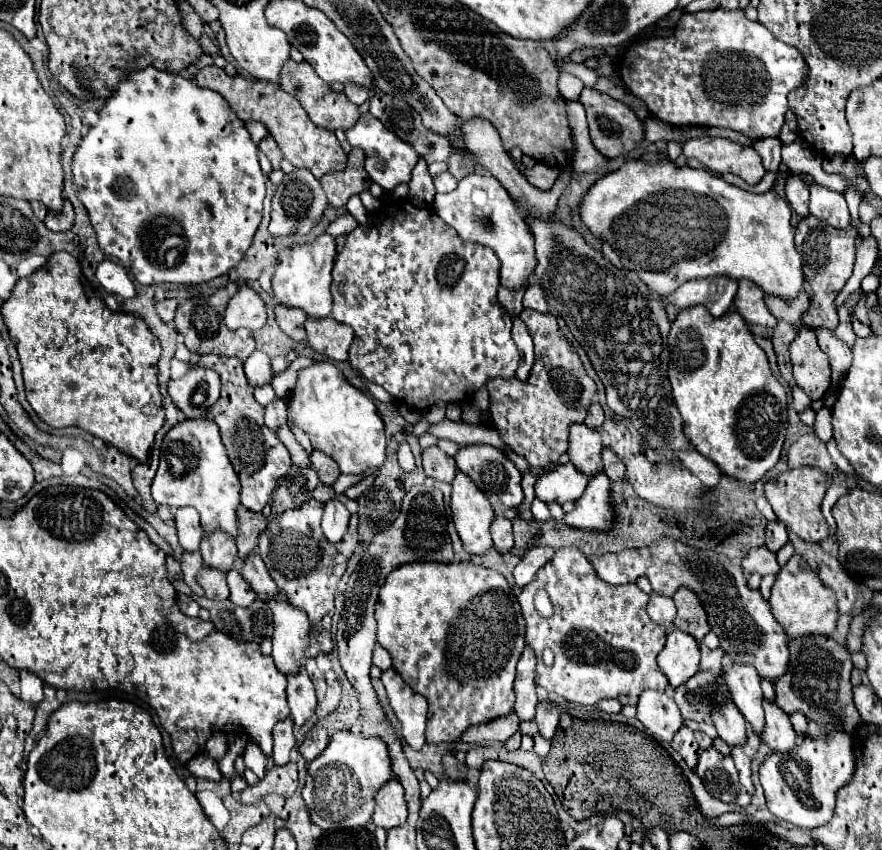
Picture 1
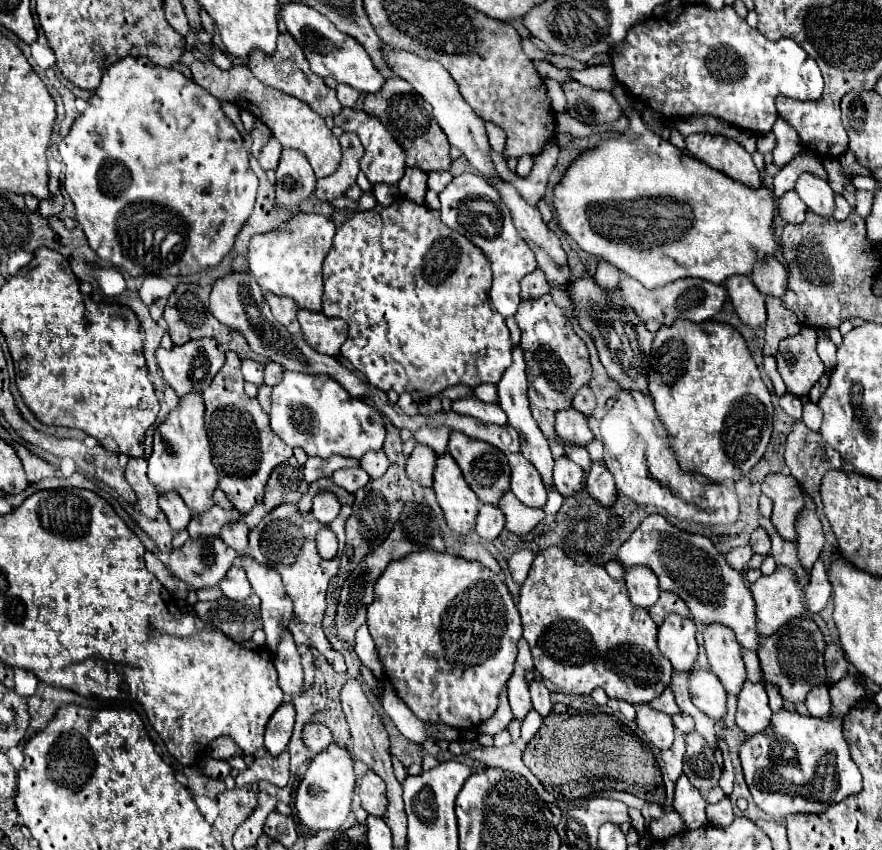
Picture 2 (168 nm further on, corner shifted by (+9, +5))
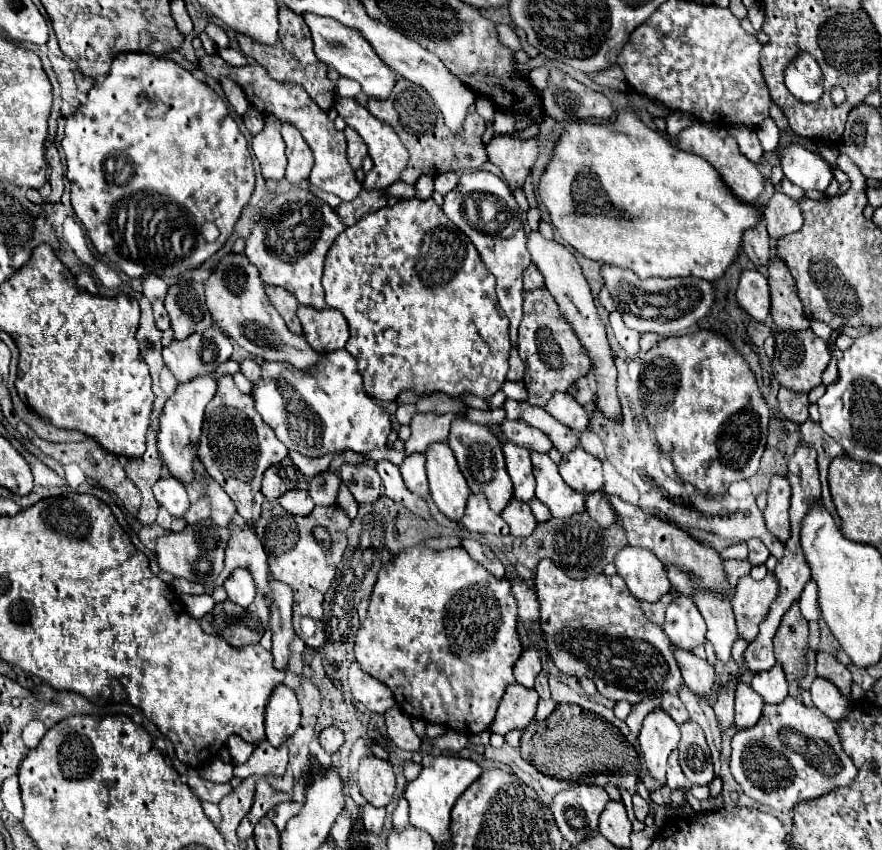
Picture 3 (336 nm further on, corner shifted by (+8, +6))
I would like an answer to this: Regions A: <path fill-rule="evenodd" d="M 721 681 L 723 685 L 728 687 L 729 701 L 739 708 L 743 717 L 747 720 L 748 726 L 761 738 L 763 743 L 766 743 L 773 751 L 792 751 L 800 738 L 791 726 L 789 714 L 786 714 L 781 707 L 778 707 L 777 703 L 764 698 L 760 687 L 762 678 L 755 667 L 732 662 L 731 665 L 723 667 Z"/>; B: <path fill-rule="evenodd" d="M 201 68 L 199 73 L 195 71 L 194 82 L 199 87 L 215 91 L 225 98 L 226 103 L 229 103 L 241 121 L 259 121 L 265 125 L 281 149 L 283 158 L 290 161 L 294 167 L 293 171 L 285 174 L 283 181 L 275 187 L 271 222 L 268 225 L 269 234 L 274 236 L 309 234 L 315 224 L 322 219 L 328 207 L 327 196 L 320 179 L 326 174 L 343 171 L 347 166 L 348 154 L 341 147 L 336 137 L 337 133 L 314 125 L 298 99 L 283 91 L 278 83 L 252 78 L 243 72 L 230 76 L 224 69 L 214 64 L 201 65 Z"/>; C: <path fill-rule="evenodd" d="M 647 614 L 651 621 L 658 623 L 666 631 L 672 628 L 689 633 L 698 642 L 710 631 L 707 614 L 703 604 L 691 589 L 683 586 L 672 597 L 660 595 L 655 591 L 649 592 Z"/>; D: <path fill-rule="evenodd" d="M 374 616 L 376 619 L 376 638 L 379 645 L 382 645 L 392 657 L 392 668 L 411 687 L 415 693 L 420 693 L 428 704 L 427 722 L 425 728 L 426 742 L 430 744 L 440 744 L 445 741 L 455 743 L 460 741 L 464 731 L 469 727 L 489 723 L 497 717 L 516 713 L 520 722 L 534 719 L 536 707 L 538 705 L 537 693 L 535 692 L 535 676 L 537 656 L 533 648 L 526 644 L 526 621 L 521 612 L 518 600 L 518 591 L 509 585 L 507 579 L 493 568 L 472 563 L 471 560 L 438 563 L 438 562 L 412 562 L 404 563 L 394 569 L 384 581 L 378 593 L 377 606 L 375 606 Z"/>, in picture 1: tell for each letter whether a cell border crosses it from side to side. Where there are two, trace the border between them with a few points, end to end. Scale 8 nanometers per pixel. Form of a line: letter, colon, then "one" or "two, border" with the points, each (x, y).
A: two, border (765, 699), (761, 703), (764, 727), (759, 735)
B: two, border (294, 168), (307, 169), (319, 180)
C: two, border (672, 597), (676, 611), (672, 618), (674, 627)
D: two, border (525, 643), (515, 665), (513, 679), (514, 711)

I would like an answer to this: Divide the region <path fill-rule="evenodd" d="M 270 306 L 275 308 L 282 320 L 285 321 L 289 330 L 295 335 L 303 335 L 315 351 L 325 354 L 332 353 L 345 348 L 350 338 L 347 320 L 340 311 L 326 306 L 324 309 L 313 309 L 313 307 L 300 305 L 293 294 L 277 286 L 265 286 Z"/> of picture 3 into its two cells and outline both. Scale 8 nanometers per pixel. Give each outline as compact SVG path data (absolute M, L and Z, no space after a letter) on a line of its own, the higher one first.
M265 286L270 306L275 308L282 320L285 321L289 330L295 335L303 335L302 325L296 311L300 307L293 294L277 286Z
M300 305L296 313L302 325L303 336L312 349L325 354L345 348L350 331L340 311L329 306L317 310Z

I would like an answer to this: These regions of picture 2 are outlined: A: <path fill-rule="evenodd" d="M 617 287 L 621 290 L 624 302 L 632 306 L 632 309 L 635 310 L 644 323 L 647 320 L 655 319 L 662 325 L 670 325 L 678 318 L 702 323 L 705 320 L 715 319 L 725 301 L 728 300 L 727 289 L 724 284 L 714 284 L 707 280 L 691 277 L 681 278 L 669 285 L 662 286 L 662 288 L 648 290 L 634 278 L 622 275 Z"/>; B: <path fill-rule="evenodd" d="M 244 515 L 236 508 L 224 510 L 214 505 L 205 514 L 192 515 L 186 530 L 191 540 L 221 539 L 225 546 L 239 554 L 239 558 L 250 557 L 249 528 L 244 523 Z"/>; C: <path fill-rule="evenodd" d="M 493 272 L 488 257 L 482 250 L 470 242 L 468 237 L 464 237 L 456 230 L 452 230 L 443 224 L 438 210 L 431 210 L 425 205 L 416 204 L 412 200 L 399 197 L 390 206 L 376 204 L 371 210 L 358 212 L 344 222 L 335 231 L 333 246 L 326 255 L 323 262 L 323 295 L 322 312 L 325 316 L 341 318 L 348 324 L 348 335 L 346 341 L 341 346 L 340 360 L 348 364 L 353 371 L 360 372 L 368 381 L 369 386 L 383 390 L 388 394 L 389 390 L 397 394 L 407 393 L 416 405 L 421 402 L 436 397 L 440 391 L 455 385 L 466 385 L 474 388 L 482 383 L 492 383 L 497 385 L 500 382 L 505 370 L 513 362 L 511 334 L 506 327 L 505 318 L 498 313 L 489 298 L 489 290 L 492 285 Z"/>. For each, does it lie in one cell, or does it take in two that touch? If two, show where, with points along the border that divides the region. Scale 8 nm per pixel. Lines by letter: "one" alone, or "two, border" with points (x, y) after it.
A: one
B: two, border (242, 519), (238, 518), (234, 522), (225, 525), (219, 532), (219, 538)
C: one

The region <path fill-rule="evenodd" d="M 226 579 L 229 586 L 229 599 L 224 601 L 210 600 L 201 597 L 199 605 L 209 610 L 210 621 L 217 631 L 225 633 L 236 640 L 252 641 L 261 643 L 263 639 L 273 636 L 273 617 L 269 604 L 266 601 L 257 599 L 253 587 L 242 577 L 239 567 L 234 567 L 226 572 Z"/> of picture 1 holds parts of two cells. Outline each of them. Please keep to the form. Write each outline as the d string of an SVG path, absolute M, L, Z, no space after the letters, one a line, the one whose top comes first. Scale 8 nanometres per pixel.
M234 567L226 572L226 579L229 586L229 600L239 607L250 607L257 599L253 587L242 577L239 567Z
M201 597L199 605L209 610L210 621L217 631L236 640L260 644L273 636L273 617L266 601L256 599L250 607L239 607L229 599L217 601Z

